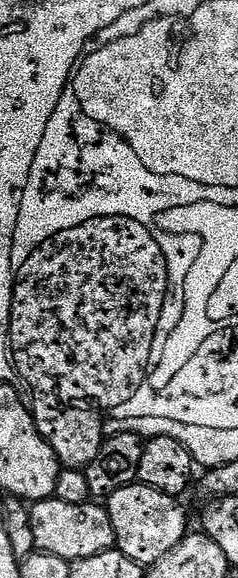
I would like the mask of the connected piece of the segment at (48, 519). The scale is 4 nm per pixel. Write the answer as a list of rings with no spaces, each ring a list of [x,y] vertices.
[[[51,498],[37,501],[29,509],[28,515],[32,522],[35,549],[48,554],[56,554],[56,558],[64,558],[73,562],[92,558],[92,554],[108,552],[115,547],[112,518],[101,503],[73,504]]]

